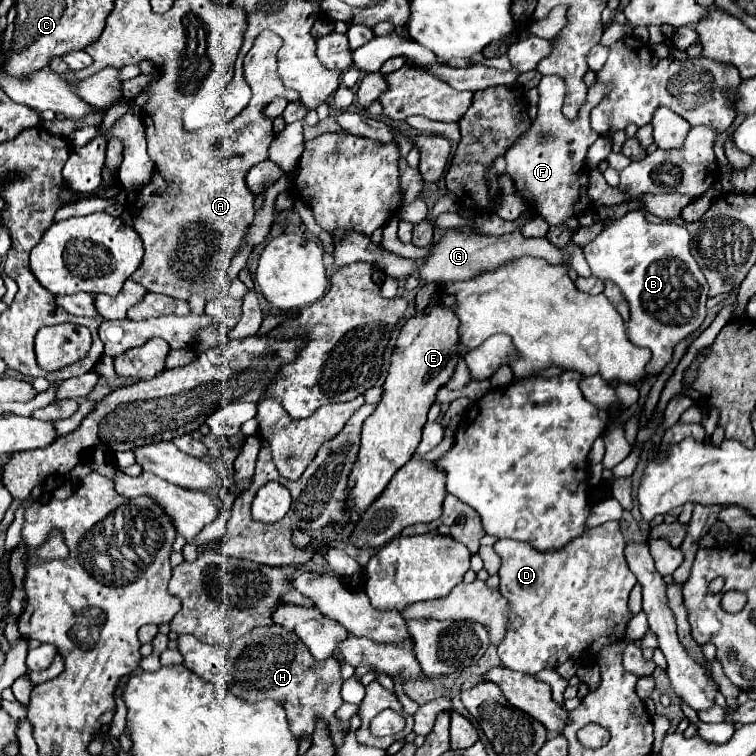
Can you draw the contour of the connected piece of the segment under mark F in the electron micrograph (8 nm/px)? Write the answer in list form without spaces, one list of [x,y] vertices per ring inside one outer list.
[[[542,77],[538,85],[538,117],[530,131],[524,133],[506,153],[508,173],[514,179],[518,195],[526,197],[532,209],[536,209],[550,225],[562,225],[568,217],[580,215],[590,205],[590,199],[584,199],[582,195],[582,191],[588,187],[584,159],[590,145],[598,139],[598,133],[590,127],[590,114],[608,93],[602,83],[591,86],[578,117],[572,121],[562,115],[562,101],[566,93],[564,87],[566,85],[560,77]]]

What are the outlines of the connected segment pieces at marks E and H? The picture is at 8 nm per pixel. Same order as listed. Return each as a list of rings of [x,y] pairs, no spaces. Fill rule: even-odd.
[[[436,305],[432,311],[410,317],[400,329],[392,353],[388,377],[382,385],[382,399],[376,411],[364,421],[358,461],[348,479],[350,505],[354,505],[356,513],[362,513],[386,489],[394,473],[412,459],[436,393],[450,381],[462,357],[456,313]]]
[[[278,625],[258,627],[228,645],[208,645],[192,635],[180,635],[178,651],[184,657],[184,667],[188,667],[200,679],[222,685],[226,683],[226,687],[236,697],[248,703],[256,703],[262,699],[278,701],[286,709],[290,731],[294,733],[294,737],[312,737],[316,721],[322,719],[330,727],[334,745],[340,747],[344,743],[340,721],[334,715],[336,709],[342,705],[340,687],[344,681],[340,677],[340,663],[334,657],[326,661],[316,661],[306,645],[288,629],[282,629]]]

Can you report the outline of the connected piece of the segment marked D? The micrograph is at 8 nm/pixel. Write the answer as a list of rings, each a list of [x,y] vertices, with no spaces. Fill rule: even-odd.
[[[618,521],[586,529],[578,541],[570,541],[558,553],[538,553],[530,545],[510,539],[500,539],[494,551],[502,557],[498,589],[510,605],[508,629],[498,645],[504,667],[536,675],[564,661],[592,661],[602,647],[626,637],[628,595],[636,577],[622,553],[624,539]]]

